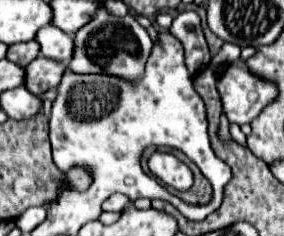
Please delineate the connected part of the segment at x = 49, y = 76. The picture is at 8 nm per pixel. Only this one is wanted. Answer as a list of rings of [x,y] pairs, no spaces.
[[[37,56],[31,64],[25,66],[27,72],[27,80],[23,82],[23,86],[29,92],[35,92],[35,96],[41,96],[43,92],[47,92],[49,88],[55,88],[63,76],[67,68],[61,62]]]

